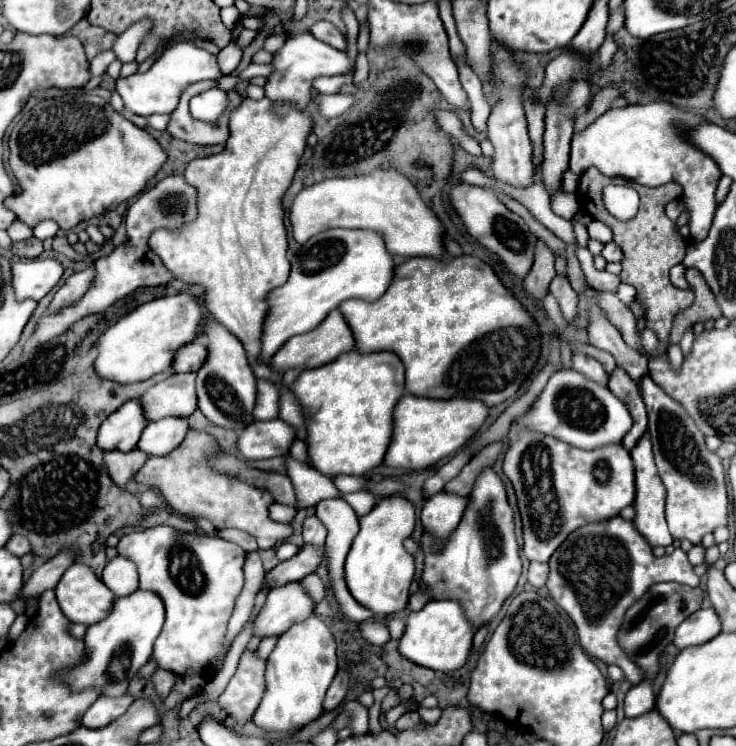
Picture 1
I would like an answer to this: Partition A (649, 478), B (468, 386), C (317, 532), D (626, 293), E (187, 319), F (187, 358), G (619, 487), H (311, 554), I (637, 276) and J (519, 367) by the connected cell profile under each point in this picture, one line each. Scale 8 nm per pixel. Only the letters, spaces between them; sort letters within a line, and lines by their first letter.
A
B J
C
D
E
F
G
H
I

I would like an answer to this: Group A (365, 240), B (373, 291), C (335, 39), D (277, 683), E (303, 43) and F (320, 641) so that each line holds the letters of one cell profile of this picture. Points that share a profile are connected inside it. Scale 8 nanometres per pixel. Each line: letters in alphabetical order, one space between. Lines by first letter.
A B
C
D F
E

